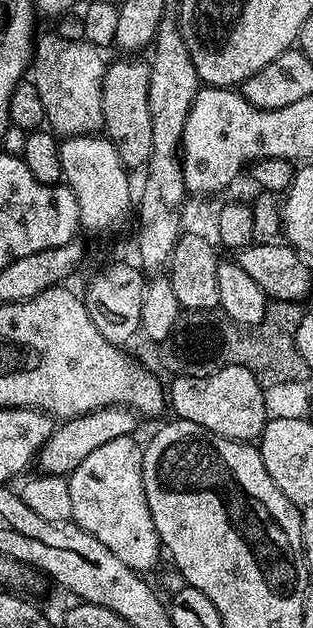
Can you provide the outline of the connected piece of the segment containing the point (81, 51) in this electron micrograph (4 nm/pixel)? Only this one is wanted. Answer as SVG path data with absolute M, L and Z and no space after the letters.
M38 35L33 49L31 65L31 83L39 90L39 98L43 101L43 110L48 127L54 136L68 138L71 136L92 136L100 133L105 127L103 122L103 78L107 60L104 60L102 49L89 44L83 38L68 40L65 36Z

